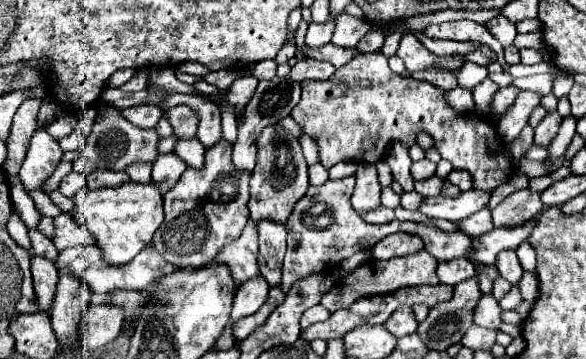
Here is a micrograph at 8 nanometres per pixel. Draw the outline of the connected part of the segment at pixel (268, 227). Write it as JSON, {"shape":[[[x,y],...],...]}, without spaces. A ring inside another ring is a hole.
{"shape":[[[263,220],[257,224],[259,232],[259,270],[261,276],[269,282],[269,286],[277,286],[281,282],[281,266],[285,256],[285,238],[287,230],[283,224],[273,224]]]}

